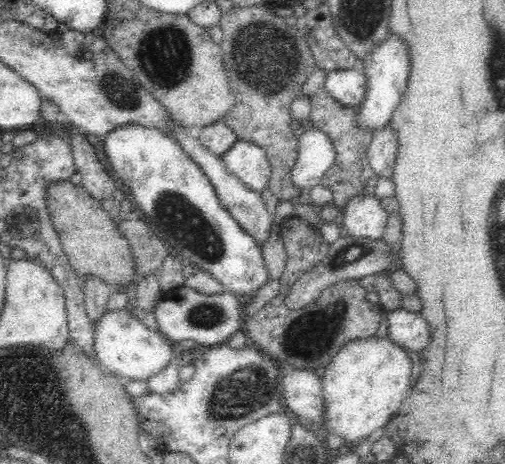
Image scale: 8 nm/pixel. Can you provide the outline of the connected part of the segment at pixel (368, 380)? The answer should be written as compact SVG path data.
M372 336L349 341L332 358L320 380L324 429L329 435L340 437L345 447L351 448L384 428L407 397L412 368L406 350L390 338Z

